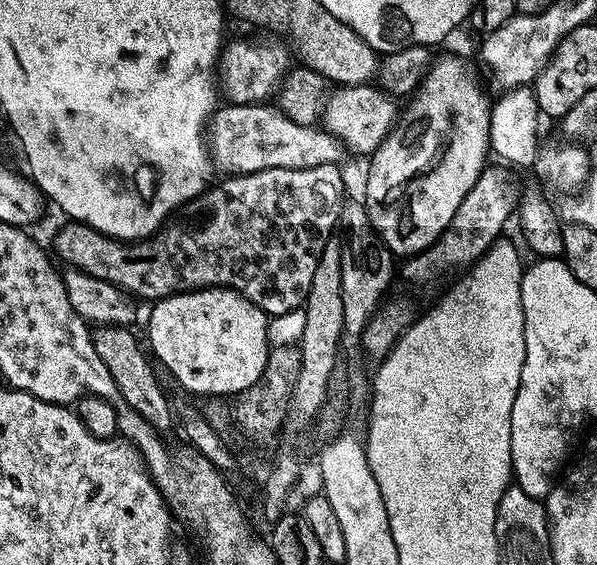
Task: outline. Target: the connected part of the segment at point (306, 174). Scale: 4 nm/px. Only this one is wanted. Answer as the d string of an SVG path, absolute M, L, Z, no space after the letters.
M328 163L327 165L315 165L315 169L263 169L259 173L235 175L226 178L224 180L226 183L221 183L218 187L210 186L202 191L201 194L196 195L190 203L180 208L156 235L148 239L138 239L136 241L112 239L110 235L99 233L85 223L69 221L66 222L66 227L57 235L58 256L56 255L56 258L58 260L61 258L63 262L69 263L65 265L68 265L74 271L82 271L91 277L99 277L103 281L114 283L116 287L129 292L130 295L138 300L149 299L148 301L156 301L165 299L168 295L181 295L185 291L195 291L203 287L229 287L240 295L246 295L251 302L259 305L259 309L263 309L266 315L270 317L283 315L289 310L295 310L304 304L305 298L309 295L309 290L311 289L311 281L315 277L315 265L319 265L319 257L323 253L327 241L334 234L333 226L336 228L341 222L341 208L343 200L346 198L346 196L344 197L345 183L341 180L341 169L338 164Z

